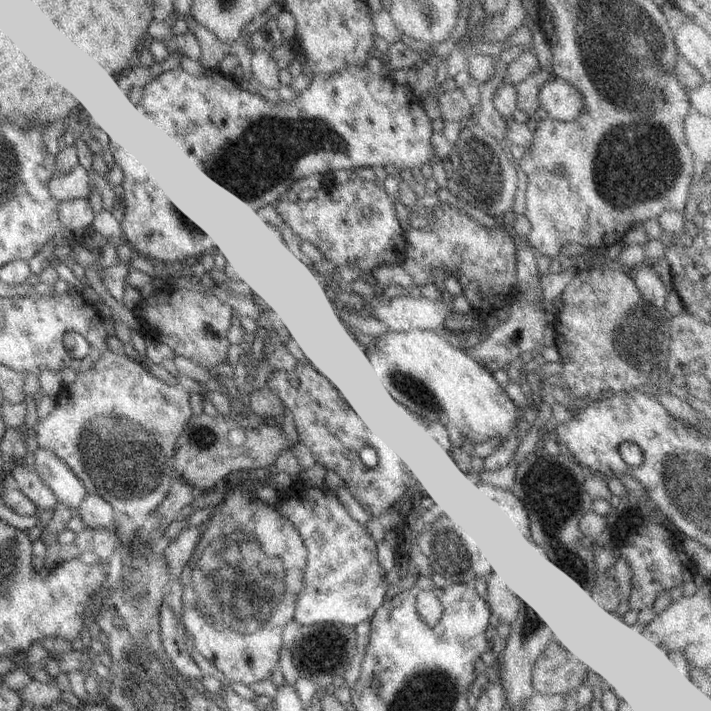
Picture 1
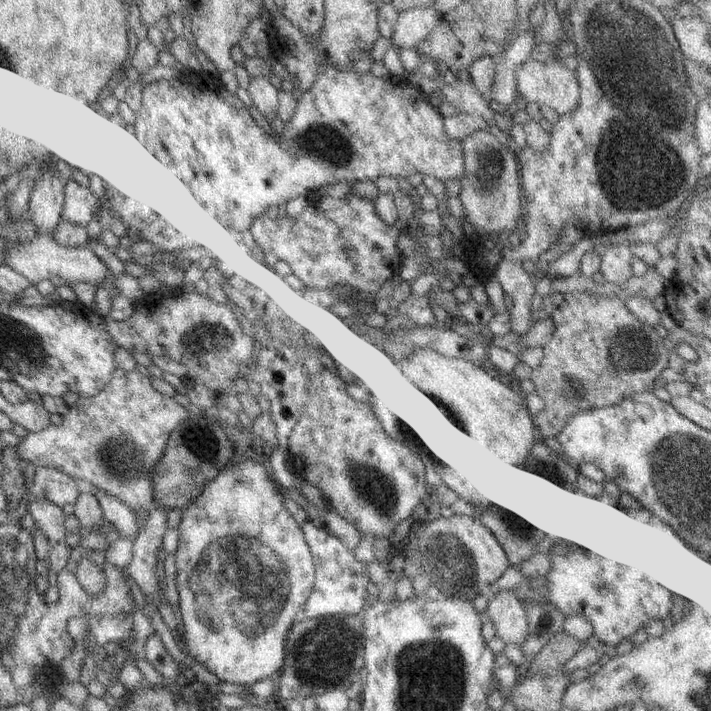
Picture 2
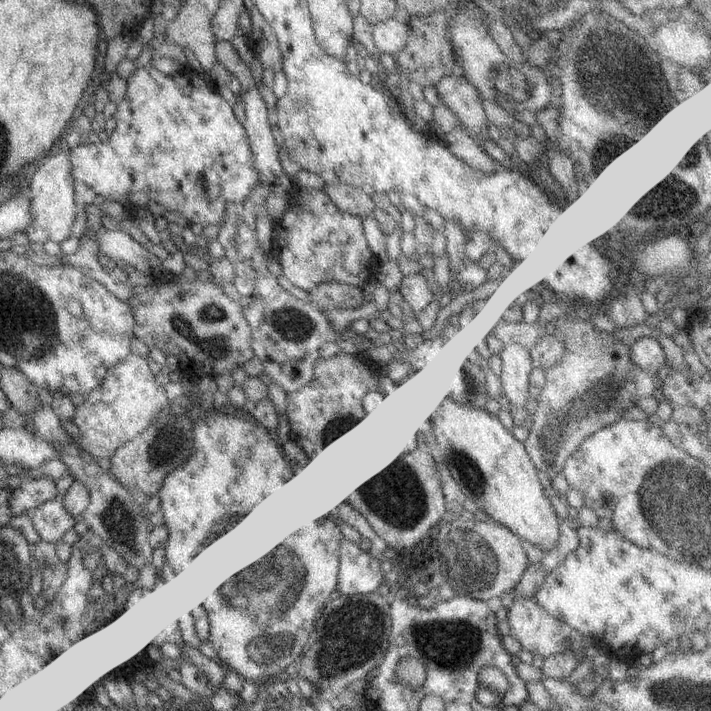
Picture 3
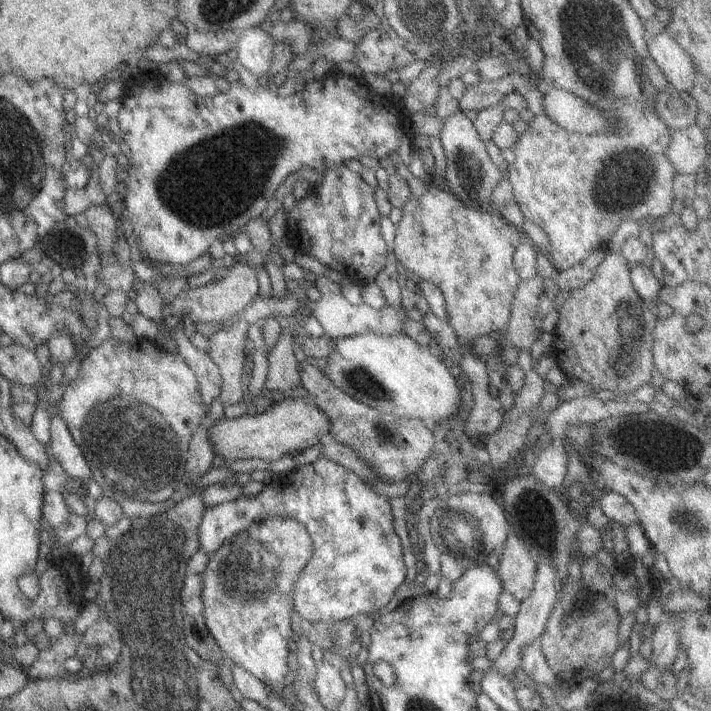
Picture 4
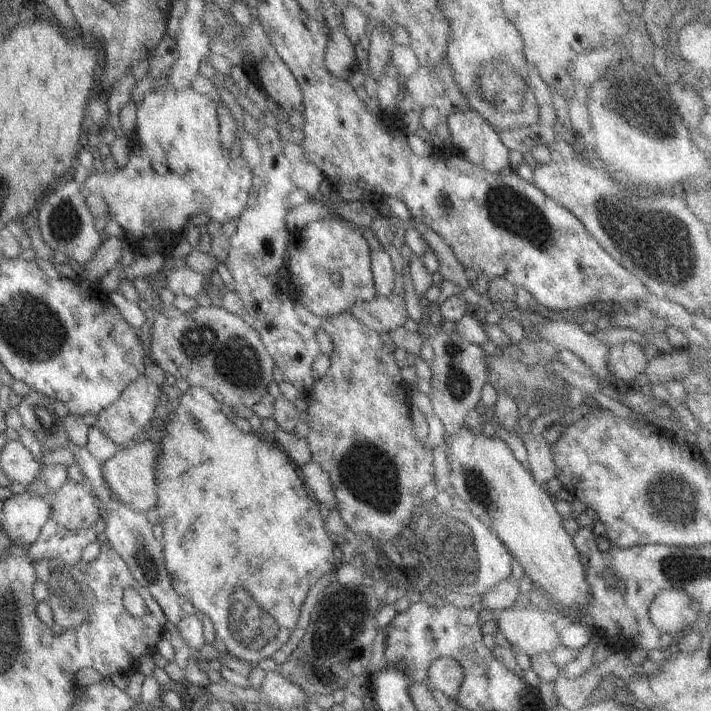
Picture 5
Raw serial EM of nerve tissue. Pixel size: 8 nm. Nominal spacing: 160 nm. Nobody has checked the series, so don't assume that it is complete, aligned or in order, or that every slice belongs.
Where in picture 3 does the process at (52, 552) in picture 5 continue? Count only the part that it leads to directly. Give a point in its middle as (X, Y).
(51, 523)

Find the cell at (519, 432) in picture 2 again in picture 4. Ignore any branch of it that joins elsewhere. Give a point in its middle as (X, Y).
(392, 374)

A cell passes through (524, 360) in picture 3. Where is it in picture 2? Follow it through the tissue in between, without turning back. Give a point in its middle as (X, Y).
(519, 285)

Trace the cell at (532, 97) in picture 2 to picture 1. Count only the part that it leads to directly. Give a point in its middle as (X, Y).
(557, 101)

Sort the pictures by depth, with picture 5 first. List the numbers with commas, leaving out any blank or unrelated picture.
5, 3, 2, 1, 4

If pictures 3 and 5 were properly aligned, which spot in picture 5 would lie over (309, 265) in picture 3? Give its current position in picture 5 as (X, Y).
(319, 276)

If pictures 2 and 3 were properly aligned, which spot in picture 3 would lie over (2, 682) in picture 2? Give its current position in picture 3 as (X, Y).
(0, 652)

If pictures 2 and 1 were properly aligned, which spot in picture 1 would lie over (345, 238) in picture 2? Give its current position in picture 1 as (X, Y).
(355, 231)

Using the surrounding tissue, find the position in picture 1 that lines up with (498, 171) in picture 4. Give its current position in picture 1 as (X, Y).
(507, 163)

